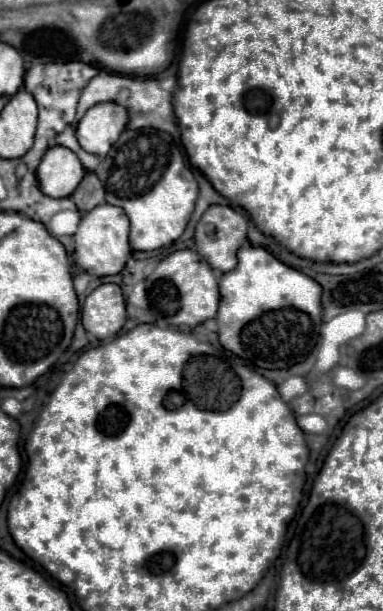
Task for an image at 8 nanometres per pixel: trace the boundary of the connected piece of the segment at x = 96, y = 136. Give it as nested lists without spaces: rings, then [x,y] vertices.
[[[100,103],[86,111],[76,129],[80,147],[92,155],[106,157],[118,135],[126,129],[128,111],[118,103]]]

